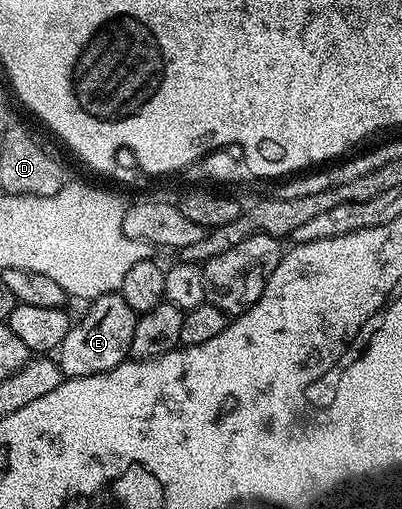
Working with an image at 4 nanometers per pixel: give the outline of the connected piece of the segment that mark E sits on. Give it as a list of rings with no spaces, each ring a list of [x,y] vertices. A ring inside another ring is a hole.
[[[120,292],[95,297],[85,309],[88,310],[81,315],[80,321],[78,317],[58,350],[58,364],[65,378],[105,373],[130,357],[130,343],[134,339],[138,314],[126,299],[122,299]]]

